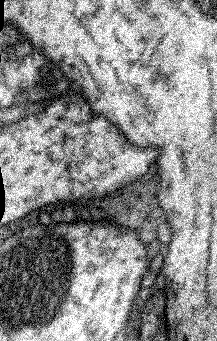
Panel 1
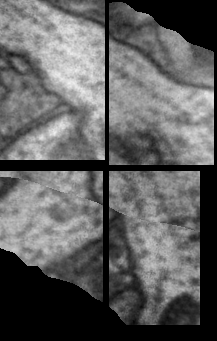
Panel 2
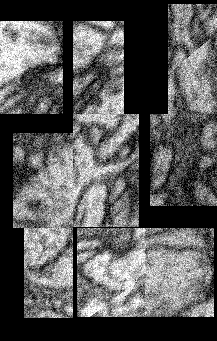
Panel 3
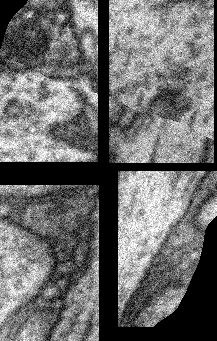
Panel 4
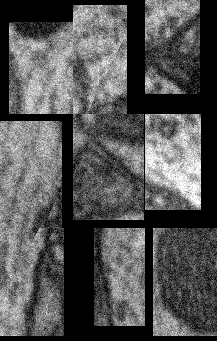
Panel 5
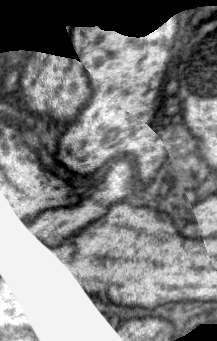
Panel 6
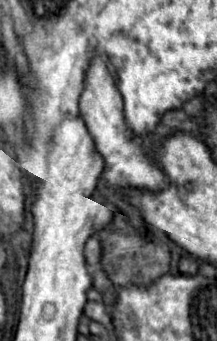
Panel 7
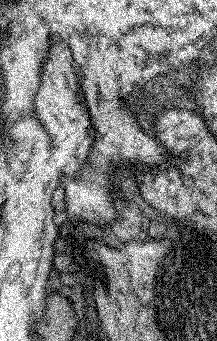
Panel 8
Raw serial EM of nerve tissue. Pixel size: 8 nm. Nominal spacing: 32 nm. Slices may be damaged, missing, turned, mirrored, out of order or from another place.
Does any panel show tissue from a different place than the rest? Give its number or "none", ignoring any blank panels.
3

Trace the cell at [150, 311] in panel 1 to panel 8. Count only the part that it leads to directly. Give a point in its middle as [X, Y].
[60, 326]

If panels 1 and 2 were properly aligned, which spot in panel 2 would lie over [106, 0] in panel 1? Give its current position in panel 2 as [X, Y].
[184, 220]

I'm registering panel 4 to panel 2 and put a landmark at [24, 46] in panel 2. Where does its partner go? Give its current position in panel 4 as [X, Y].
[91, 270]

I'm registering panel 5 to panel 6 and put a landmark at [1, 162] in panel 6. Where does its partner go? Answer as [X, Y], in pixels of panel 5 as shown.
[151, 12]

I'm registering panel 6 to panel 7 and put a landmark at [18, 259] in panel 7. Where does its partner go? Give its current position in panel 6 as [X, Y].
[203, 311]

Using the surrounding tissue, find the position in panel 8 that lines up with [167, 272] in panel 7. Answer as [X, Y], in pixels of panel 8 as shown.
[137, 234]

